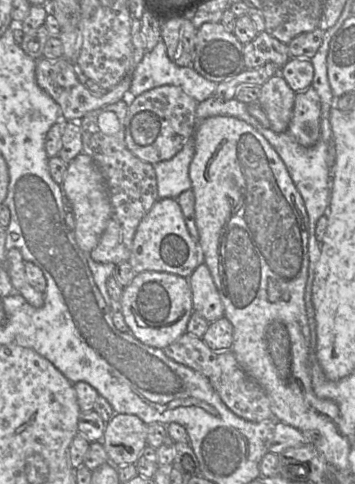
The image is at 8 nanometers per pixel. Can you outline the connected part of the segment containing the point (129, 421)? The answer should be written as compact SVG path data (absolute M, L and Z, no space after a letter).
M116 414L106 423L101 442L116 467L135 464L147 446L147 424L136 415Z

